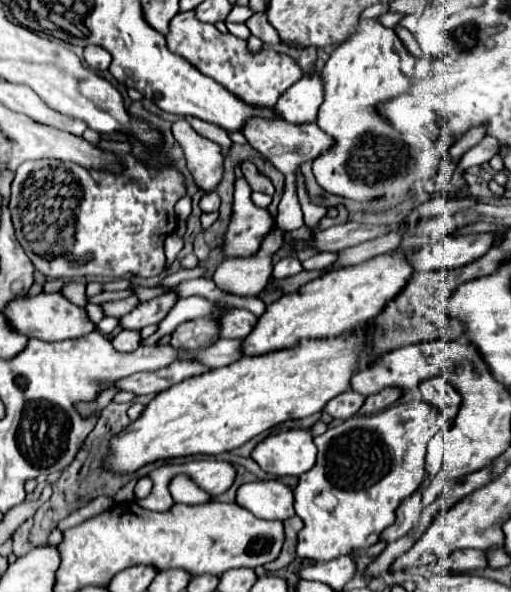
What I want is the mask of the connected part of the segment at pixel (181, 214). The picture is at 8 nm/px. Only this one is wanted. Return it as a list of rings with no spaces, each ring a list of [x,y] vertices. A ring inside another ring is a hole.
[[[181,197],[177,201],[177,205],[175,205],[175,213],[177,213],[177,217],[181,221],[185,221],[189,217],[189,213],[191,213],[191,197]]]

